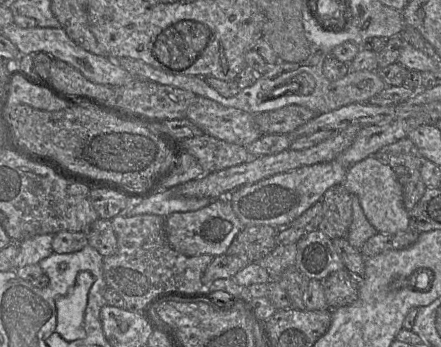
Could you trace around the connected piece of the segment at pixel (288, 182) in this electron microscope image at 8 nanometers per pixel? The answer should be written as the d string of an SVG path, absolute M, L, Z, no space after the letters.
M335 160L305 166L244 186L230 193L228 199L235 216L243 227L272 226L277 229L283 228L316 202L321 201L328 189L342 184L346 172L347 169Z

